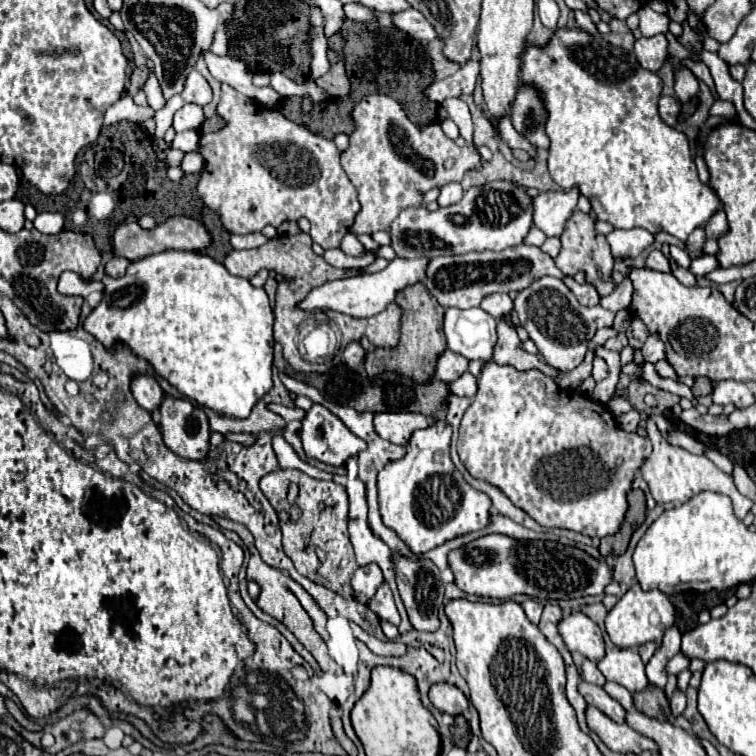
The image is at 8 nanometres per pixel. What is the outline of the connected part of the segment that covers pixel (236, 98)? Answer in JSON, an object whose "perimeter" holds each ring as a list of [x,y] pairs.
{"perimeter":[[[228,84],[220,86],[216,112],[226,124],[218,132],[200,134],[198,152],[206,166],[196,190],[204,206],[218,212],[224,228],[230,234],[252,234],[266,224],[278,228],[284,220],[308,218],[314,242],[324,250],[340,248],[344,234],[352,230],[360,202],[340,166],[336,144],[294,124],[280,110],[262,108]]]}

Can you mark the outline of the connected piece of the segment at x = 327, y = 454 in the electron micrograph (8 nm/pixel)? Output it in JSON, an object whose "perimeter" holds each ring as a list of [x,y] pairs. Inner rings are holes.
{"perimeter":[[[312,404],[302,418],[298,434],[308,458],[316,458],[334,468],[342,466],[348,458],[366,448],[364,440],[354,436],[344,422],[322,404]]]}

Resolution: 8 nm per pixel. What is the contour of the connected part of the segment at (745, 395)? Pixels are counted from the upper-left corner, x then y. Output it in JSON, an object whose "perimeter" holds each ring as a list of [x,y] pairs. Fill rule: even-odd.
{"perimeter":[[[720,380],[714,384],[714,392],[712,392],[714,404],[734,404],[736,408],[746,408],[750,404],[754,404],[754,394],[752,390],[738,380]]]}

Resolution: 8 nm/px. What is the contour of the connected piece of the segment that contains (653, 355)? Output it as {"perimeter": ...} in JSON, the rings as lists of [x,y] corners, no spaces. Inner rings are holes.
{"perimeter":[[[648,336],[648,340],[642,346],[642,356],[648,362],[656,362],[660,358],[664,358],[664,342],[658,336]]]}

